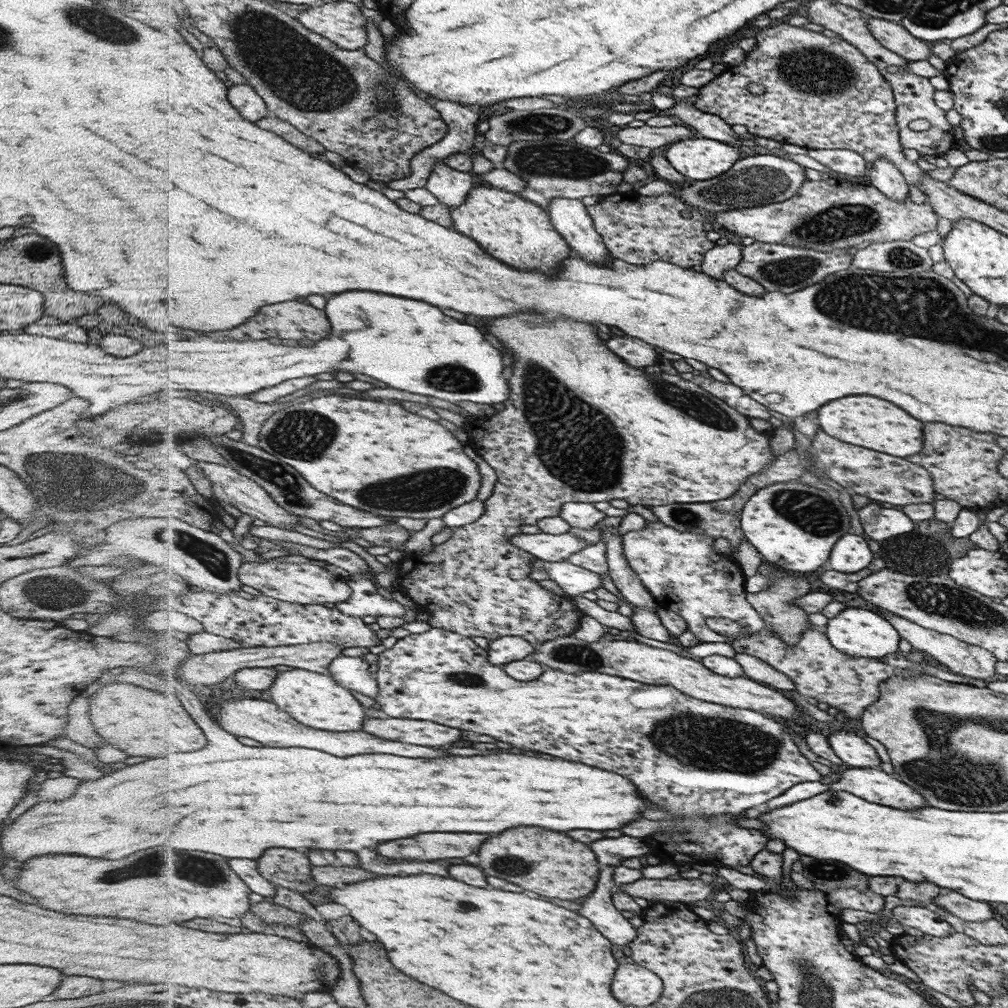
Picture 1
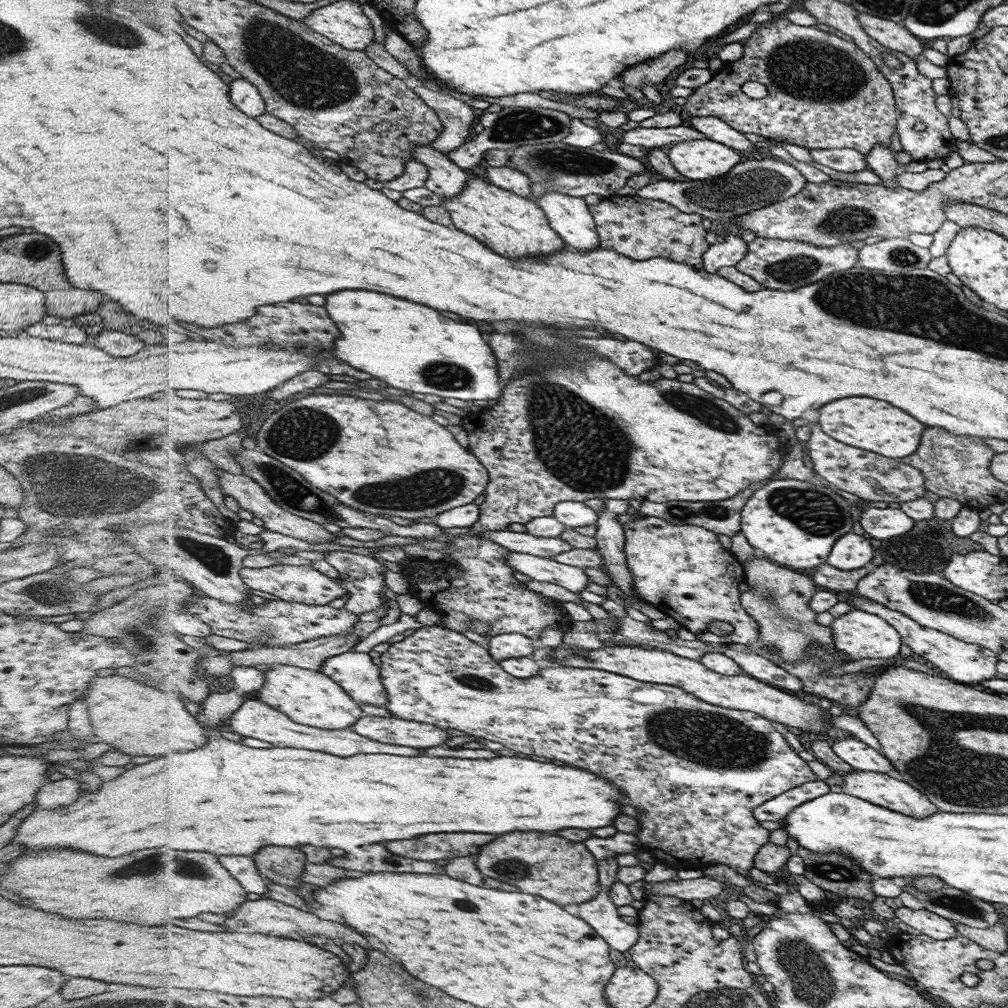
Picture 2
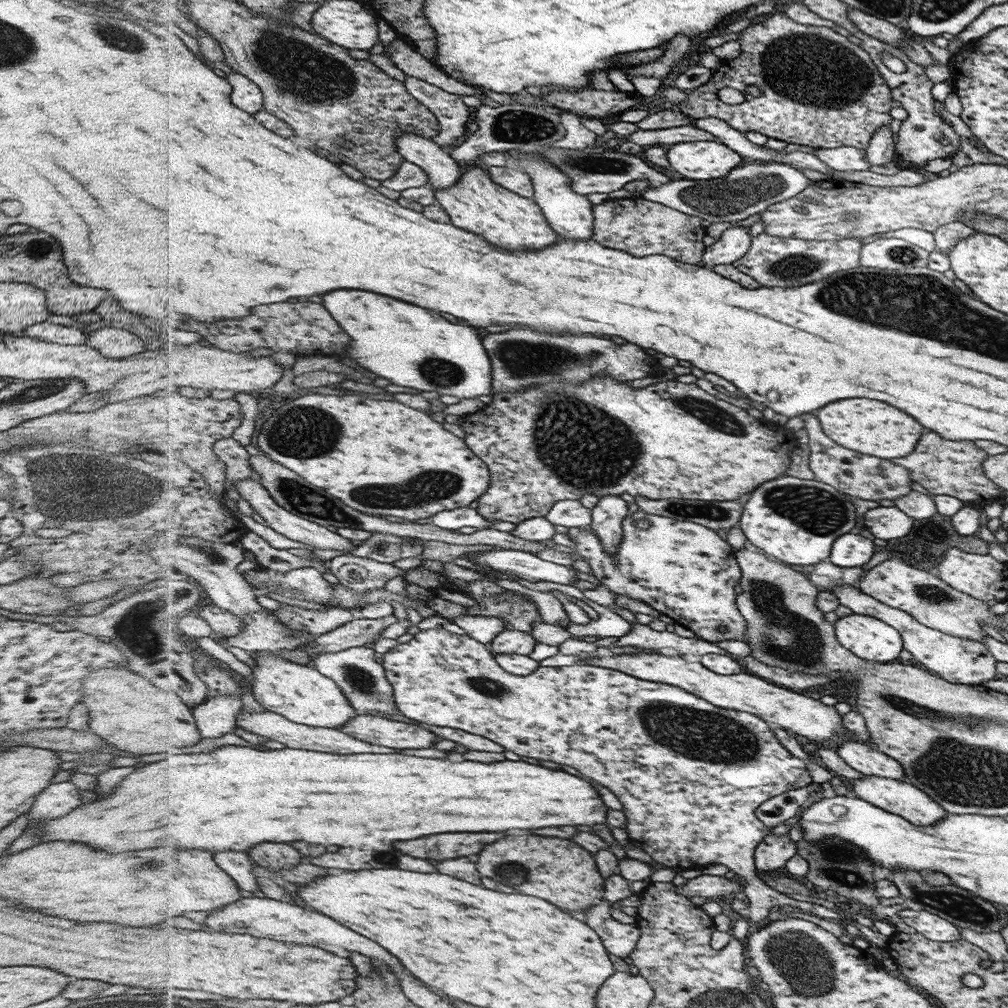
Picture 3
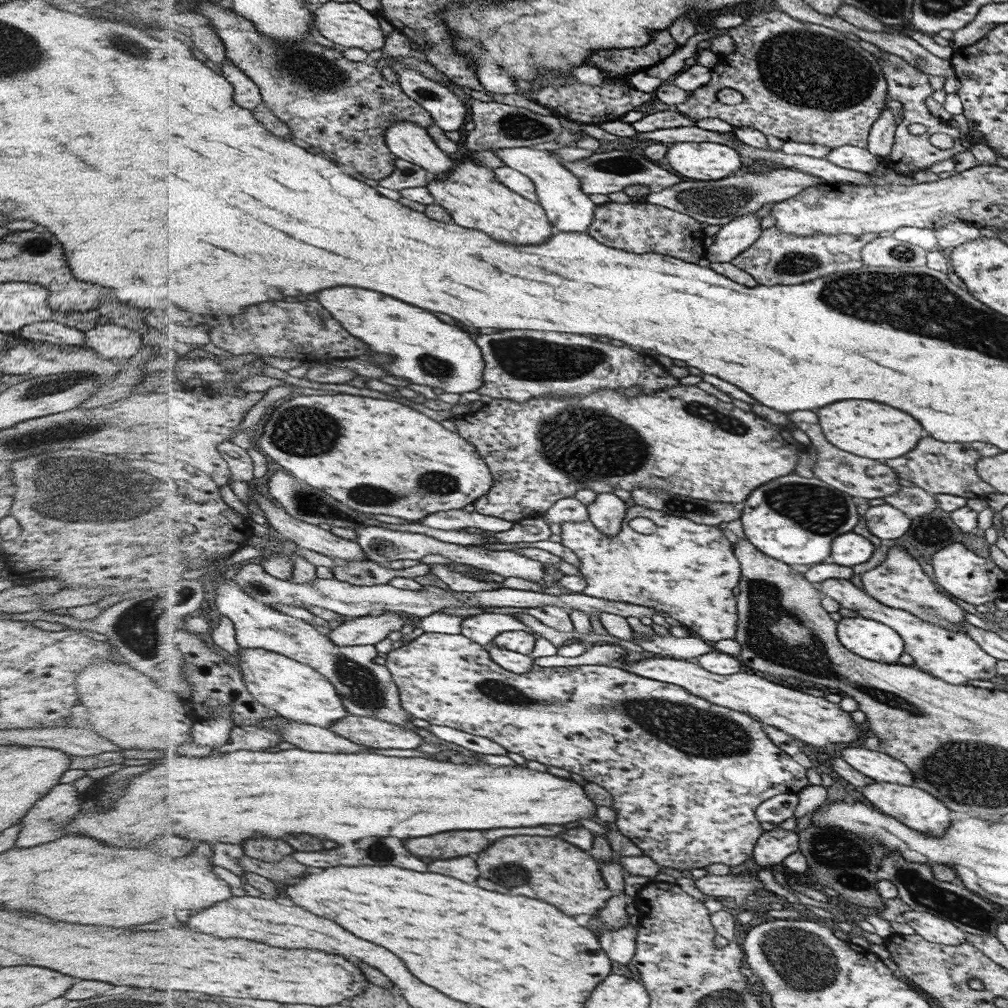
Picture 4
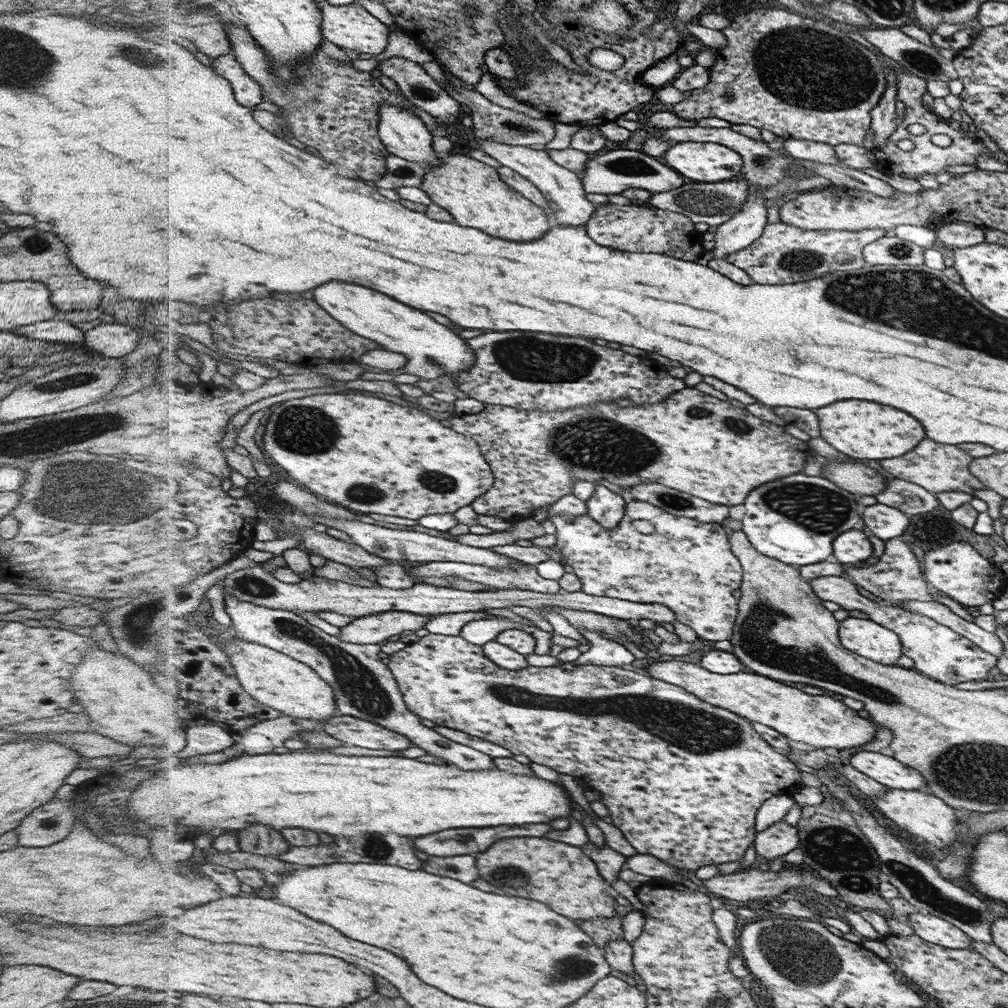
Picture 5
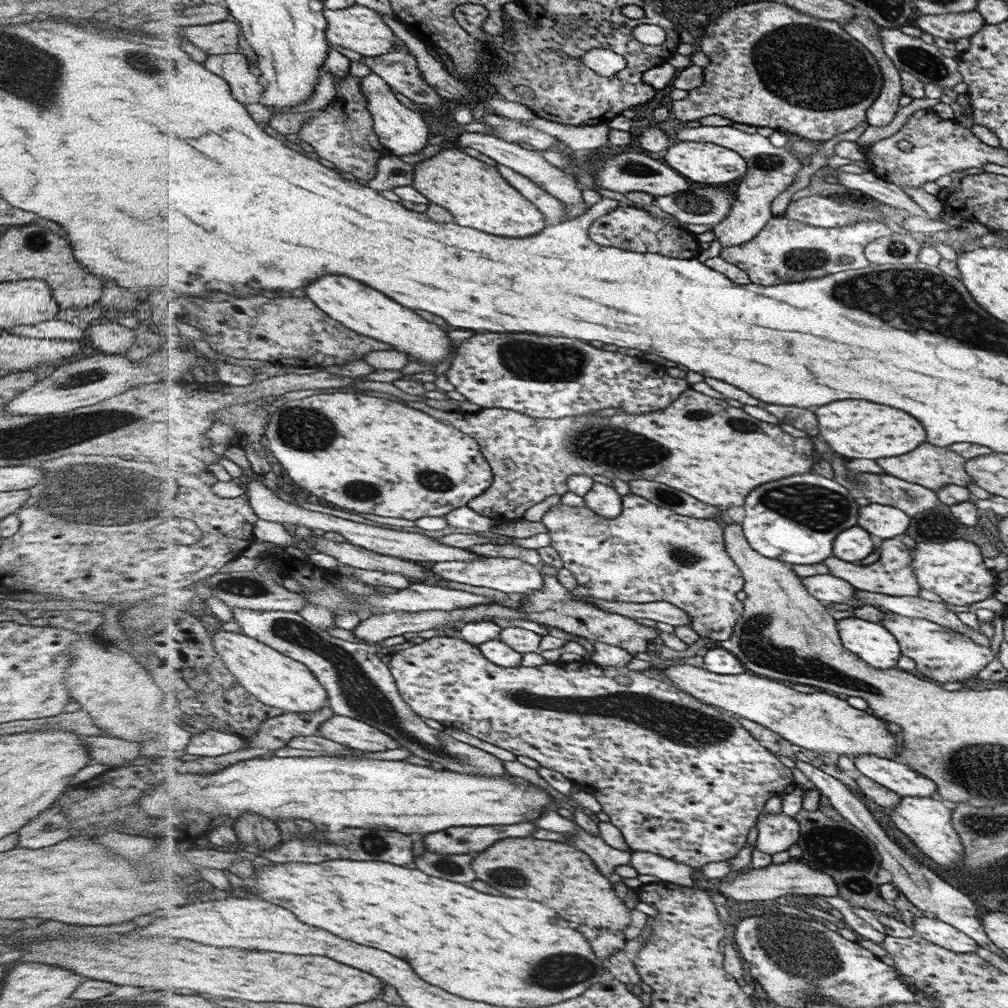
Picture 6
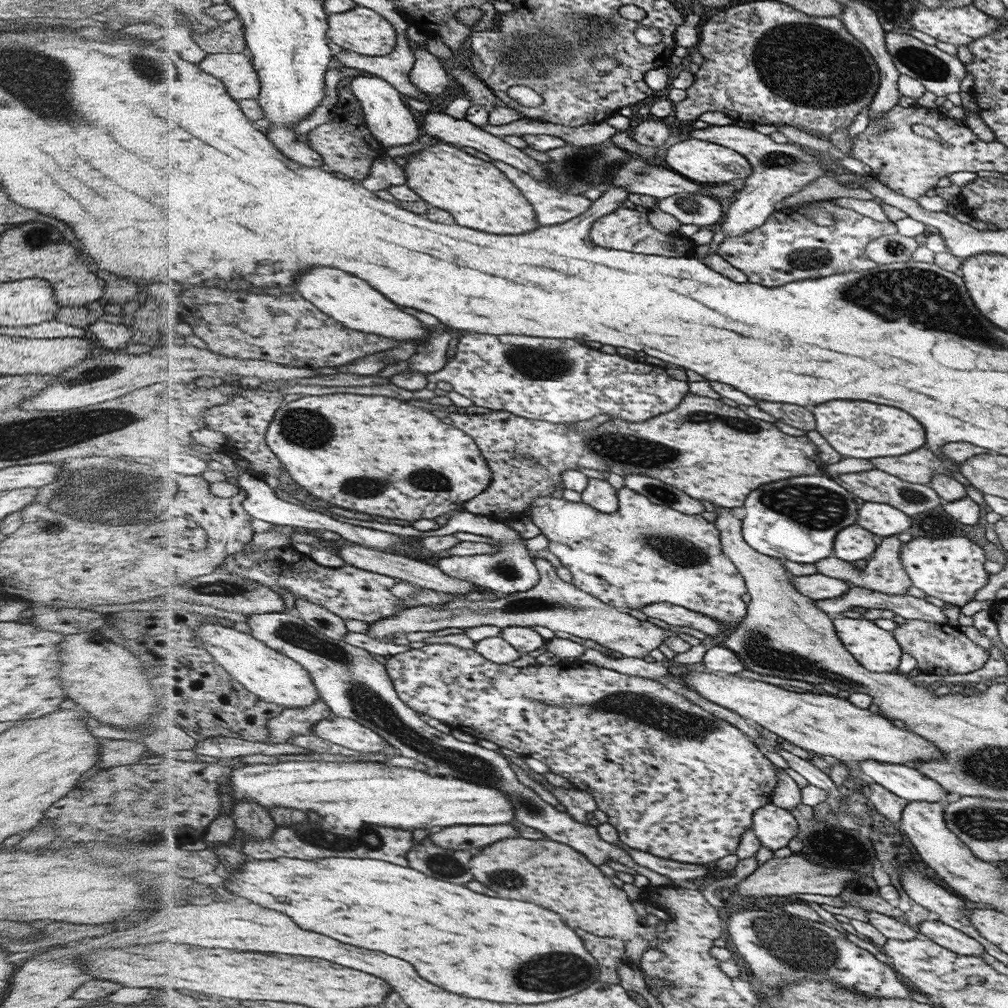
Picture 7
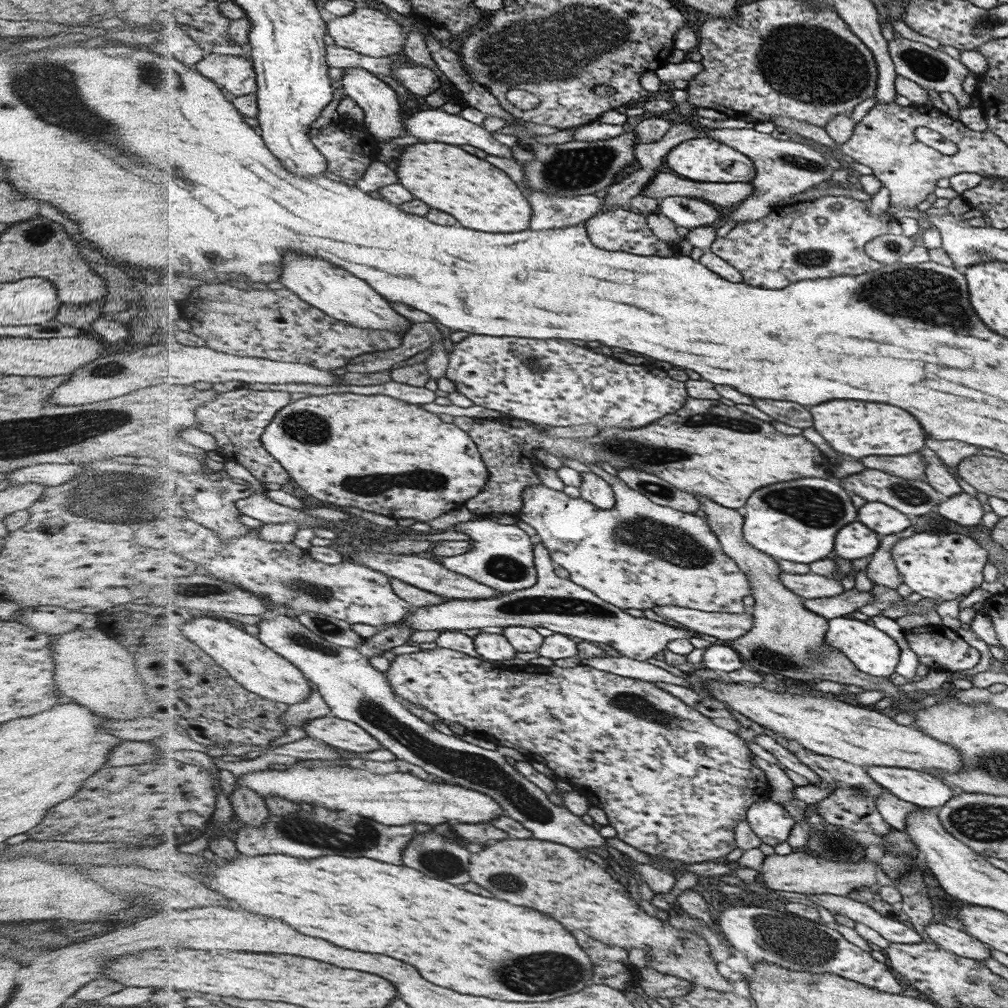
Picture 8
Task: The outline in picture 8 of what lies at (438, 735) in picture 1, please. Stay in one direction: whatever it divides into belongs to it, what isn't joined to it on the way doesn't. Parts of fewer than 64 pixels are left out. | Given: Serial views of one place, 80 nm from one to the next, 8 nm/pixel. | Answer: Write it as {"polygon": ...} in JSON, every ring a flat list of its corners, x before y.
{"polygon":[[333,714,310,721,304,729,308,736,339,749,361,753,385,748,374,734,370,734,359,723,338,718]]}

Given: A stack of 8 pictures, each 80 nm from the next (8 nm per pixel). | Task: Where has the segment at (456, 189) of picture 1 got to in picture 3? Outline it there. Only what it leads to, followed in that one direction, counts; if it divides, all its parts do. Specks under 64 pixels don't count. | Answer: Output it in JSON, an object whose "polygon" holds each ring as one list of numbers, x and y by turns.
{"polygon":[[412,131,405,133,398,140,399,151,408,161,423,170,433,190,446,188,458,182,463,173,462,165,451,157,450,149,442,148,430,138,412,134]]}

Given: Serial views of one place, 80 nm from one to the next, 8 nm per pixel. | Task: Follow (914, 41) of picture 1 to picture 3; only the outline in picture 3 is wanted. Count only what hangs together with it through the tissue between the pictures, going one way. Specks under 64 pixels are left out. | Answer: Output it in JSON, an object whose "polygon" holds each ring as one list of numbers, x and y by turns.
{"polygon":[[850,7,847,15,864,34,880,39,893,47,902,46,904,43,912,41,908,40,901,26,872,16,870,13]]}

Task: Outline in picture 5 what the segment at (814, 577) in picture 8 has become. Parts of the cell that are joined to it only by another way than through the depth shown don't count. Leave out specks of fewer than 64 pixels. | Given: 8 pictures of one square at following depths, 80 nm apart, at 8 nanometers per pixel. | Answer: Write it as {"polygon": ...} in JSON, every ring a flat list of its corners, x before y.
{"polygon":[[823,576,811,580,814,591,828,602,840,604,842,609,861,610,868,619,891,628,899,635,903,645,903,656,913,660,913,669,950,686,968,680,987,680,988,672,996,667,997,656,982,650,971,640,956,634,947,626,917,613,910,613,899,606,886,604,861,591,858,586,844,576]]}

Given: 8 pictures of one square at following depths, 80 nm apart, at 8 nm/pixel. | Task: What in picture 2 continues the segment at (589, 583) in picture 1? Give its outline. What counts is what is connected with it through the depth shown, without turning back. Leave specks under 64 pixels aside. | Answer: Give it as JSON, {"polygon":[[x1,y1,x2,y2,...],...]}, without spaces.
{"polygon":[[512,553,507,558,508,565,515,567,520,574,526,574,530,580,538,582,552,582,563,586,570,592,580,594,584,592,588,582,588,575,584,569,576,566,568,566,556,562,551,558,542,558,531,554]]}

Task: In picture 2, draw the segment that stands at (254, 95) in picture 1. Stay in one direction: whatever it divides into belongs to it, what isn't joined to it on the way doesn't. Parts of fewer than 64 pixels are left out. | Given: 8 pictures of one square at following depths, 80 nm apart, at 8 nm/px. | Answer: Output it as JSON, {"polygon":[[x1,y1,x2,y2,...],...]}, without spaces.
{"polygon":[[244,76,231,81,231,97,246,114,252,117,262,117,267,112,267,99,259,86]]}

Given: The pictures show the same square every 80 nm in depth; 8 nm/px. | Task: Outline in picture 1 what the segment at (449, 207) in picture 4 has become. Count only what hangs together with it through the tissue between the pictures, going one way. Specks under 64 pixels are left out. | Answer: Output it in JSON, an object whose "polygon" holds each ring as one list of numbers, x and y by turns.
{"polygon":[[478,182,460,206,450,209,456,230,476,238,488,254,496,254,496,258,516,266,516,270,540,270,544,274,552,274,560,266,560,260,568,258,572,252,567,239,555,230,547,211,517,193]]}

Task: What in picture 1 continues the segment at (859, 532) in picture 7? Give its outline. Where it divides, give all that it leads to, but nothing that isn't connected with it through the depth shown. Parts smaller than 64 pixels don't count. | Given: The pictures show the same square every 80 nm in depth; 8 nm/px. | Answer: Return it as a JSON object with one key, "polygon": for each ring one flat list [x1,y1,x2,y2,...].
{"polygon":[[856,532,856,534,848,534,848,538,844,538,844,542,836,546,836,550,832,550,830,568,843,573,853,573,866,569,870,560,872,560,872,552,868,548,868,542,864,540,863,533]]}

